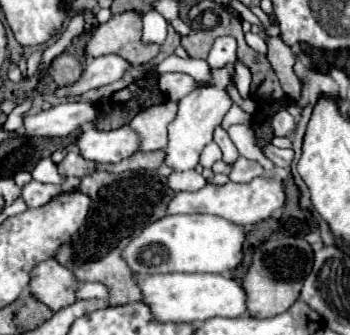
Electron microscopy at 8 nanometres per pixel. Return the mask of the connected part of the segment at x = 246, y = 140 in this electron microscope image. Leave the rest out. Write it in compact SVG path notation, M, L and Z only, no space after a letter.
M232 125L228 129L228 135L234 141L234 145L236 145L241 156L258 161L266 171L270 171L274 167L274 163L262 155L261 149L256 144L255 133L250 125Z

